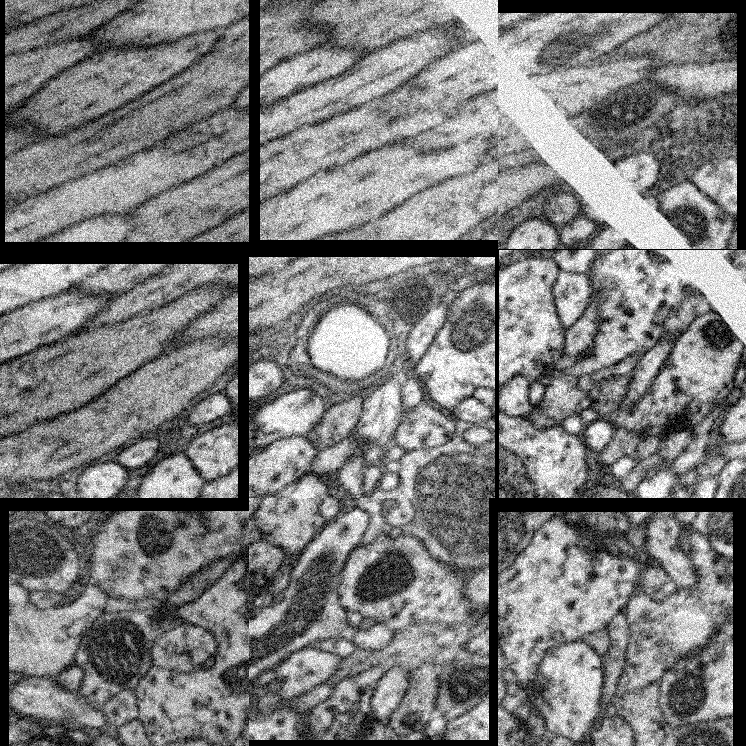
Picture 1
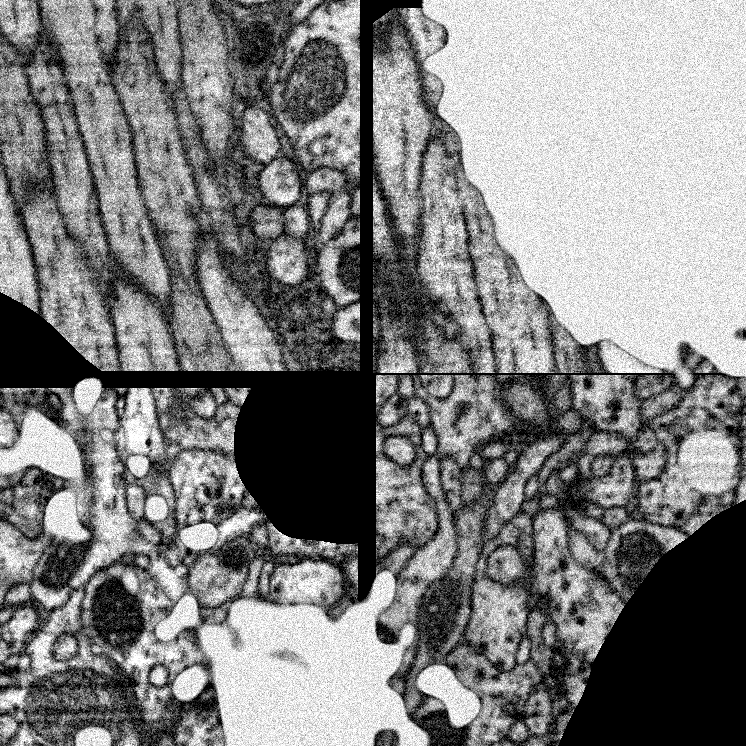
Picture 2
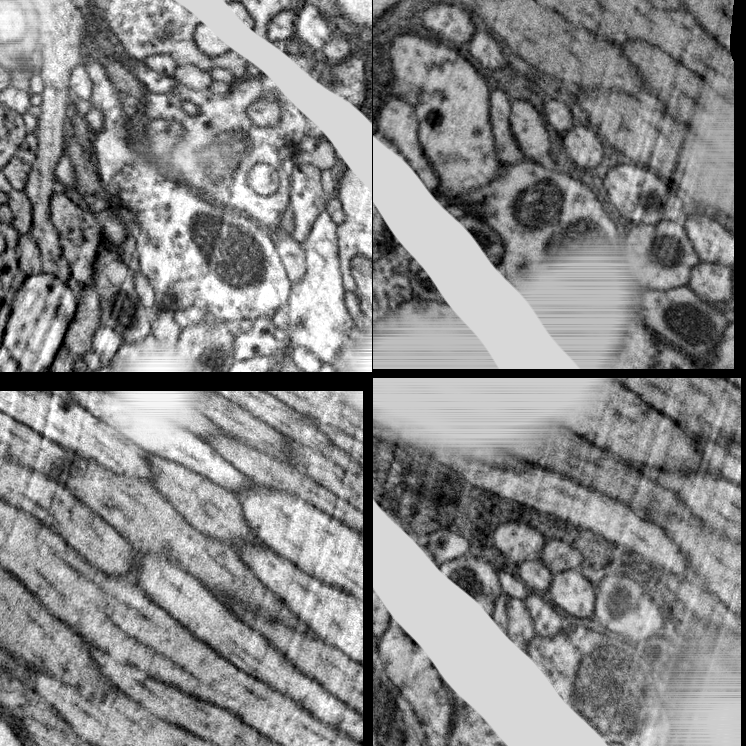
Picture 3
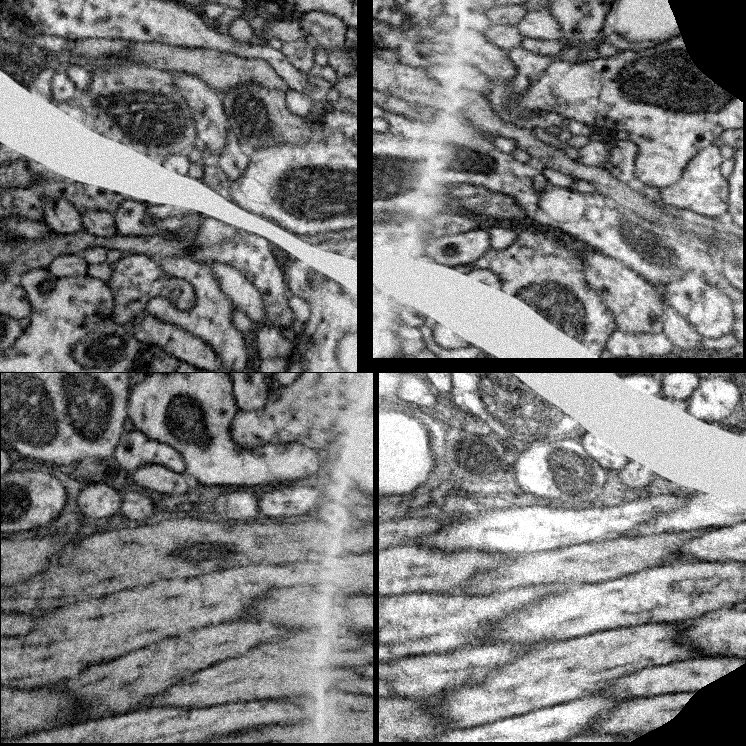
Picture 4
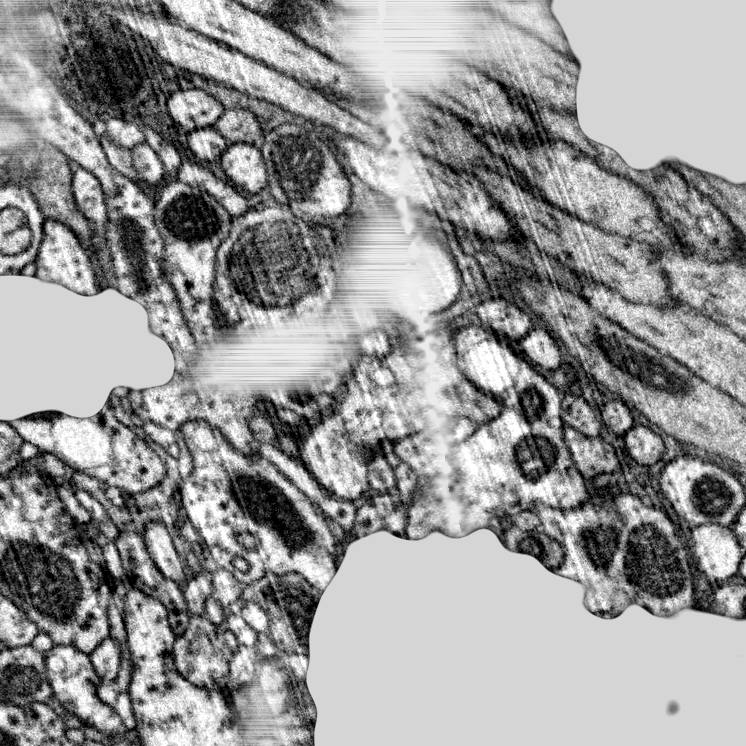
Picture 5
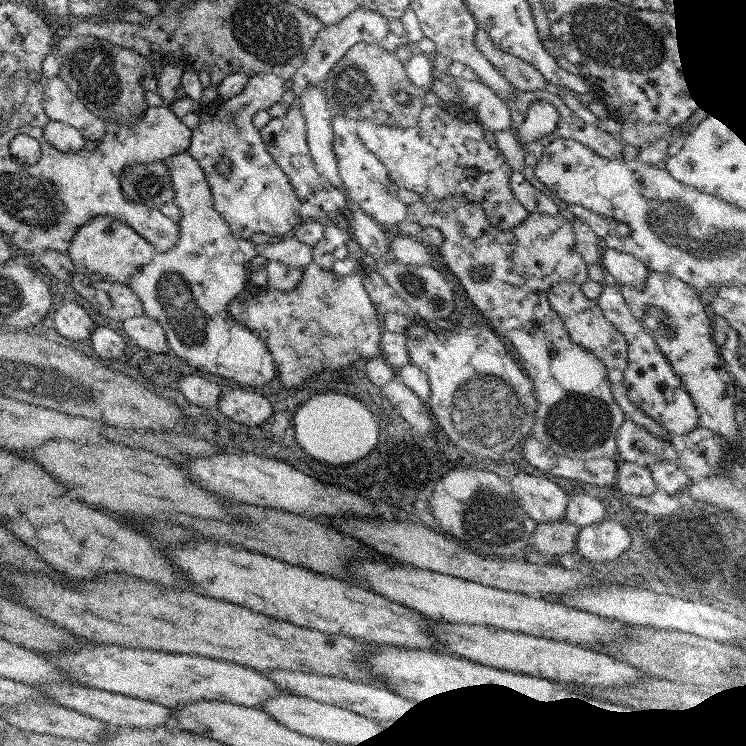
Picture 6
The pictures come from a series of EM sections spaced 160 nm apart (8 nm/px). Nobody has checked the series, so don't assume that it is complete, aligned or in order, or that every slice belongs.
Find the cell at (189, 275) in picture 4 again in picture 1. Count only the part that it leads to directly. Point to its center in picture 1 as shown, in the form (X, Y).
(288, 516)

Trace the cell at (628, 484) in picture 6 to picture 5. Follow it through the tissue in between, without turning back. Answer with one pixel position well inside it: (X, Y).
(149, 163)

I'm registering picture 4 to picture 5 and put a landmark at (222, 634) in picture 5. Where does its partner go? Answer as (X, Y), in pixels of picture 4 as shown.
(319, 68)

